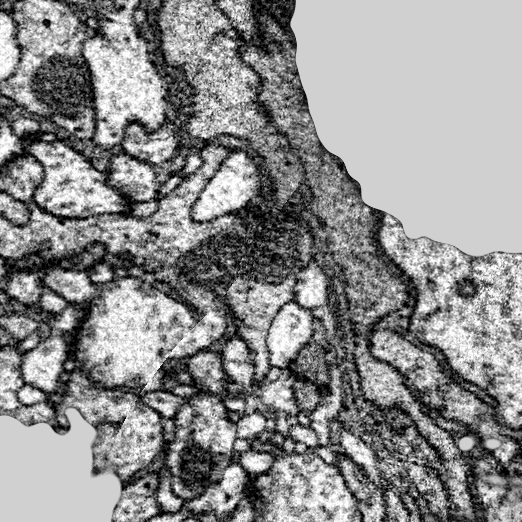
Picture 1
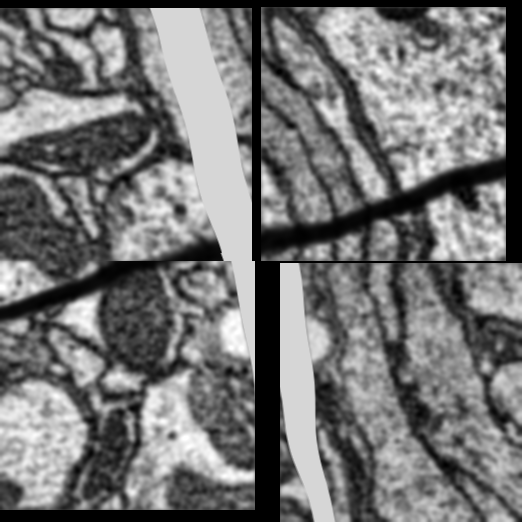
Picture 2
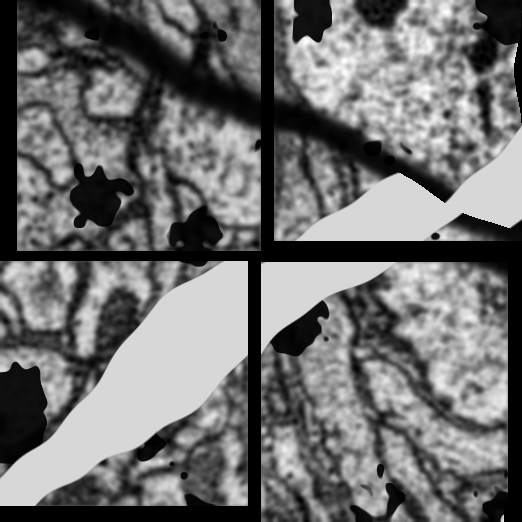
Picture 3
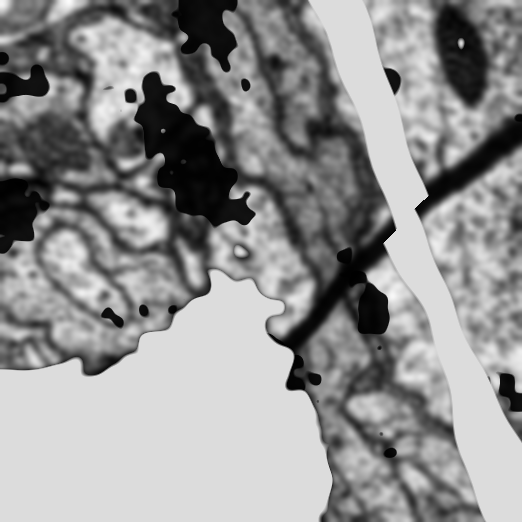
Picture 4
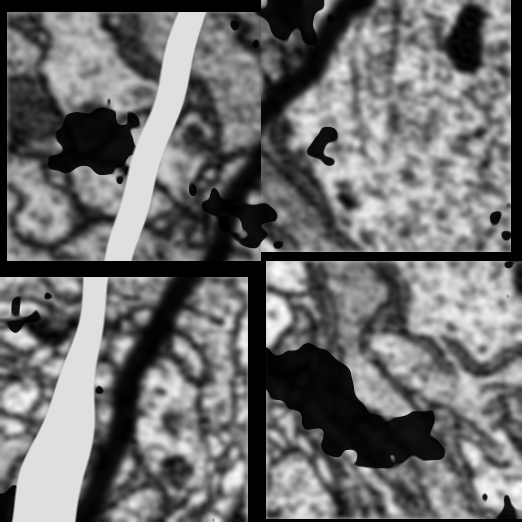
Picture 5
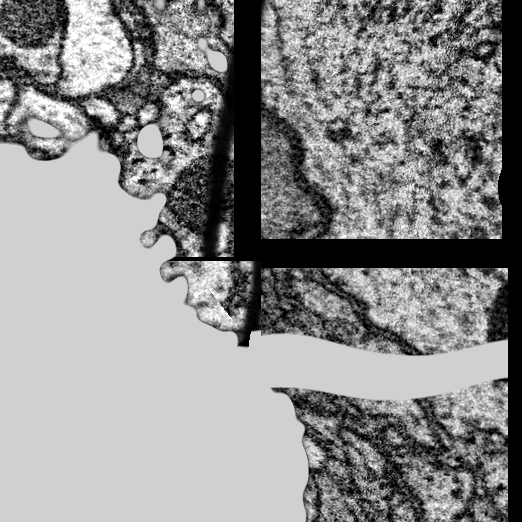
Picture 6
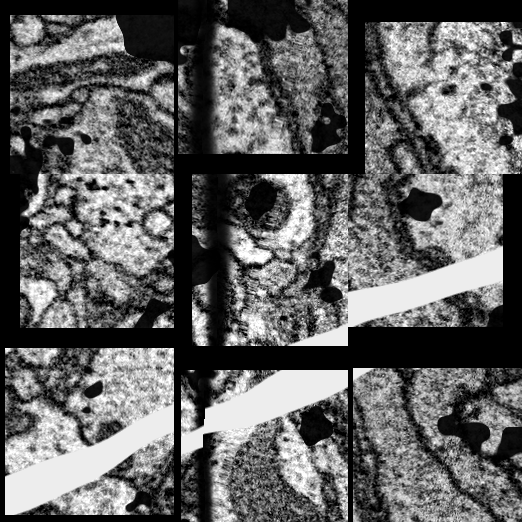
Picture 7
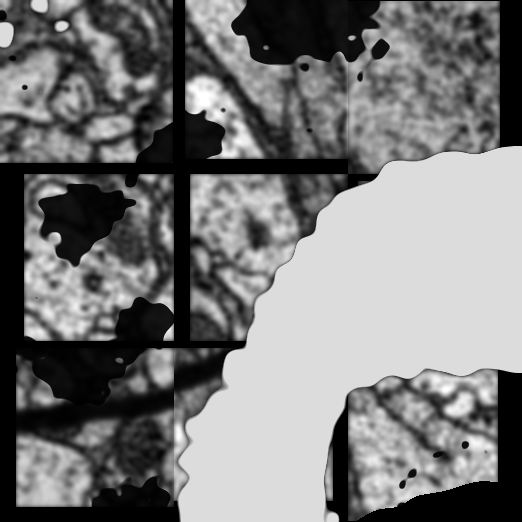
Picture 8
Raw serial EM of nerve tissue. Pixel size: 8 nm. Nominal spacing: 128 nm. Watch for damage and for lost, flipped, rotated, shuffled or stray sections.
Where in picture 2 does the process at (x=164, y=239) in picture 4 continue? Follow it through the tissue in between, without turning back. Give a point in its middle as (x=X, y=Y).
(x=127, y=301)

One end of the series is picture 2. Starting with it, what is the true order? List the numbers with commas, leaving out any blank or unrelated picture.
2, 7, 8, 3, 4, 5, 1, 6

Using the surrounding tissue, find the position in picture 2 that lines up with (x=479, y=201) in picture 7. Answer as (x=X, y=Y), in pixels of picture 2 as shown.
(x=458, y=252)

